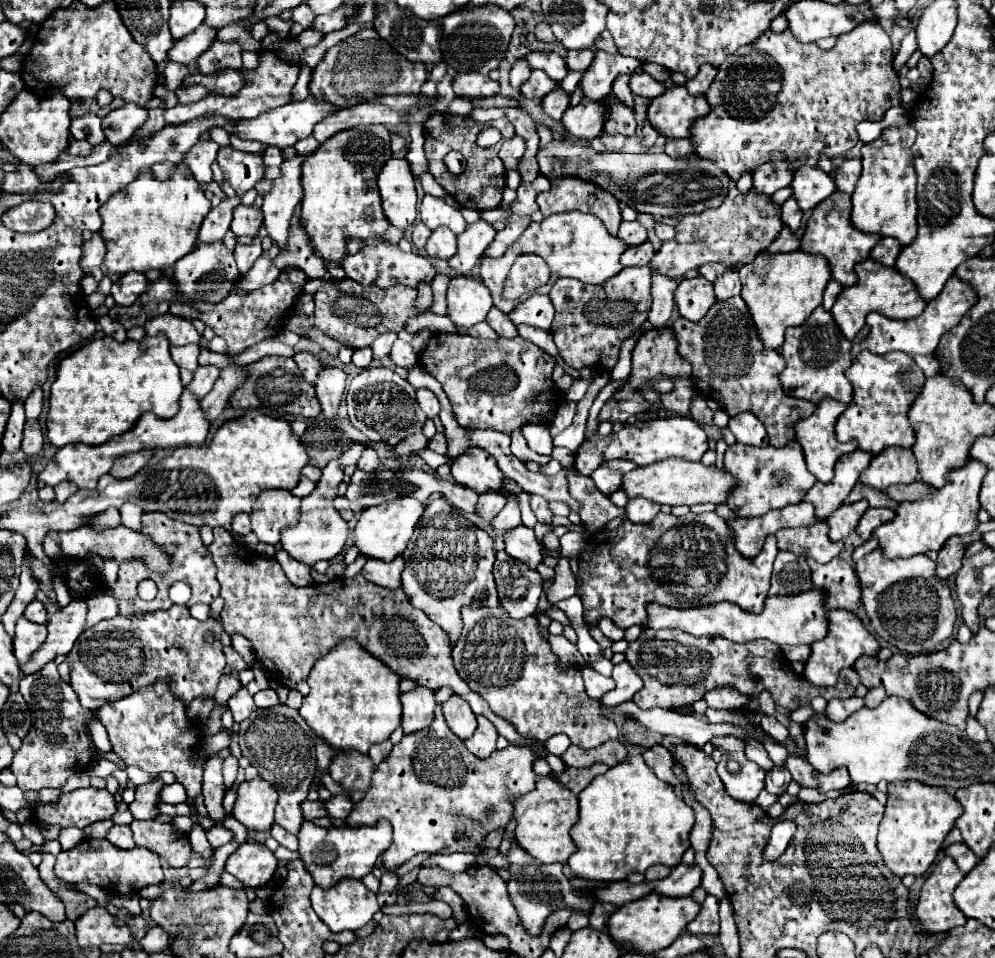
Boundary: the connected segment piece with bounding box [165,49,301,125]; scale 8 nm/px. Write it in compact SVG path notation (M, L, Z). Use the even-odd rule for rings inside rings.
M261 49L257 67L255 69L241 69L245 85L239 93L235 93L231 97L219 95L219 93L209 93L205 99L201 99L197 103L175 105L175 107L165 111L165 121L169 125L177 125L177 123L187 123L187 121L193 121L193 119L199 119L199 117L205 117L205 115L221 115L221 117L227 117L227 119L253 119L253 117L257 117L257 115L261 115L269 109L275 109L275 107L291 101L291 97L293 97L291 89L297 83L299 71L301 71L301 65L287 63L287 61L279 59L275 55L275 51Z

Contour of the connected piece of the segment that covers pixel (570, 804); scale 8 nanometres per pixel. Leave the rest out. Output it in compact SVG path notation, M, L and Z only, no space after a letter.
M537 775L537 787L529 795L513 799L513 817L517 821L515 839L517 843L539 863L567 863L575 853L569 829L579 819L579 799L555 775Z

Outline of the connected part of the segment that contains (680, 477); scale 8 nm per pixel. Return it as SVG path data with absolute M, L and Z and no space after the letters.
M665 459L661 463L653 463L649 467L637 467L623 477L623 491L629 499L645 497L659 505L695 505L695 503L727 503L729 493L737 487L737 479L725 473L725 469L707 467L703 463L693 463L687 459Z

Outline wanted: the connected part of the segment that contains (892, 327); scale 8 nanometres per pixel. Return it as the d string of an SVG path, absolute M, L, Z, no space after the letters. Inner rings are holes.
M955 275L947 281L945 289L941 291L941 295L933 301L927 303L925 311L915 317L915 319L907 319L907 321L893 321L893 319L885 319L883 315L877 315L877 313L869 313L867 315L867 325L871 327L871 333L867 335L867 339L863 339L857 349L863 351L871 351L871 353L877 353L877 355L885 355L885 353L891 353L891 351L903 351L903 353L909 353L909 355L931 355L937 345L939 345L939 339L949 331L953 329L961 317L977 303L977 293L973 291L973 287L967 283L967 281L961 281L961 279L955 279Z

